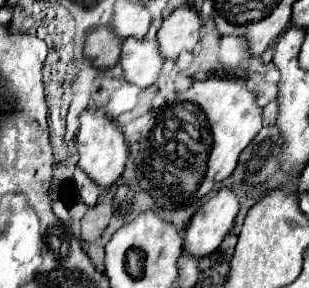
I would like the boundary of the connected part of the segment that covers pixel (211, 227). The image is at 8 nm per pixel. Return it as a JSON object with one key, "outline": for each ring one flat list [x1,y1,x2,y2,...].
{"outline":[[219,188,191,218,185,234,185,250,191,256,205,256,217,250,231,232,239,212,239,198,229,188]]}

